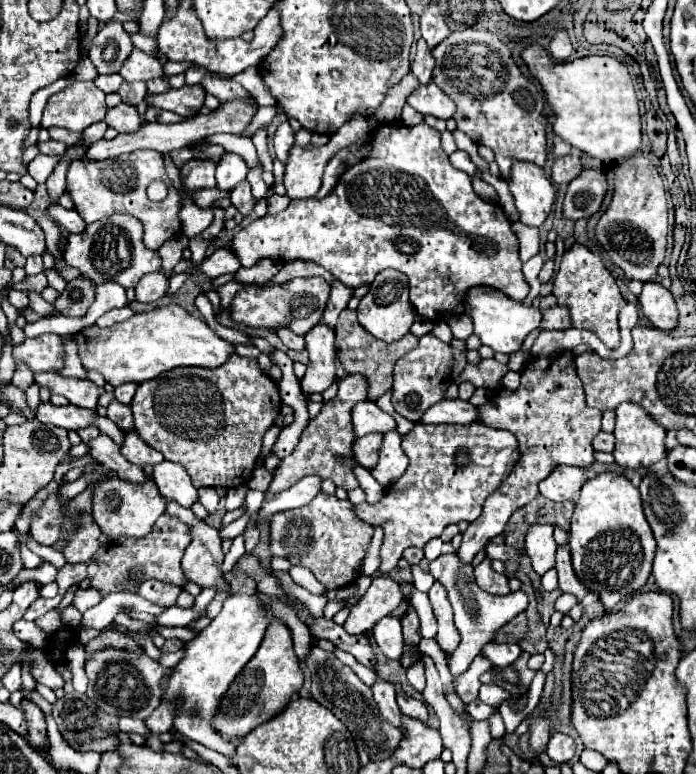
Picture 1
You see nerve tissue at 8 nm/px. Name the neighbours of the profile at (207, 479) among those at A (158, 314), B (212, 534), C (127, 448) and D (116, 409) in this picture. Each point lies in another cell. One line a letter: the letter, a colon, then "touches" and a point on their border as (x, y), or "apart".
A: touches (188, 365)
B: apart
C: touches (147, 443)
D: touches (132, 416)

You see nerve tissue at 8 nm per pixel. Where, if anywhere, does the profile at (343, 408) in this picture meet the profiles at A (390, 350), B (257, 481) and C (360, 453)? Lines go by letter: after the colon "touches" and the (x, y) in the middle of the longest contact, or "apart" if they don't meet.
A: touches (364, 380)
B: touches (270, 481)
C: touches (351, 446)

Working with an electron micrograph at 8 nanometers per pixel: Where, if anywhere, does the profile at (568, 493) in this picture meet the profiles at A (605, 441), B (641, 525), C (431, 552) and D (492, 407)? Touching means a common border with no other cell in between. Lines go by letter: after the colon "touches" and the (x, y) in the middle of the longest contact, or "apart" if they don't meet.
A: apart
B: touches (580, 489)
C: apart
D: touches (552, 469)

